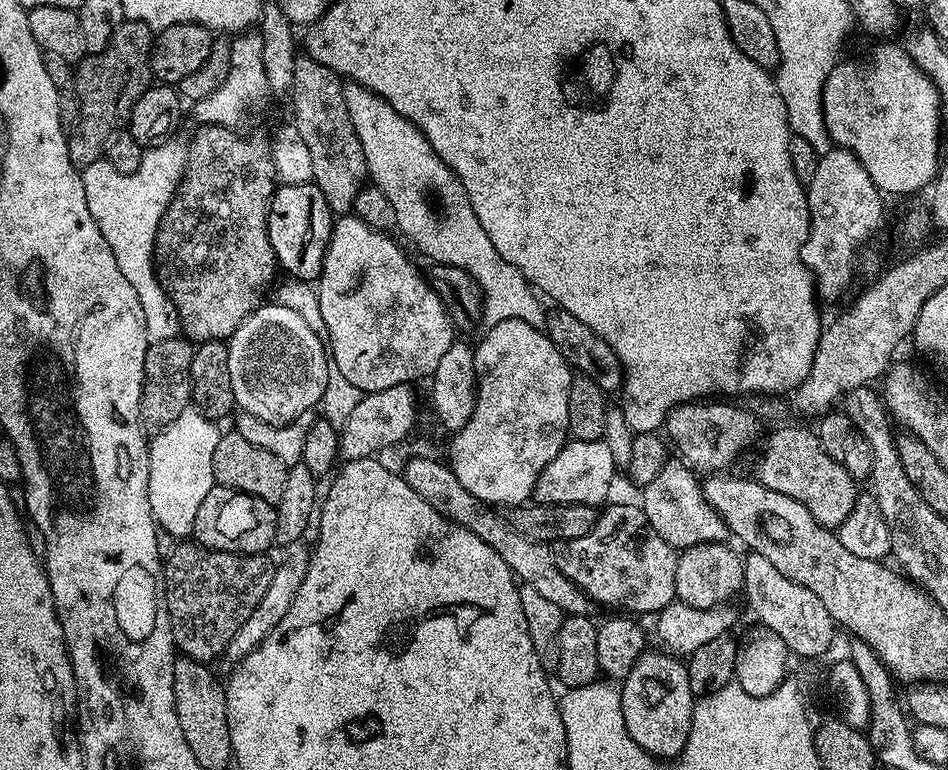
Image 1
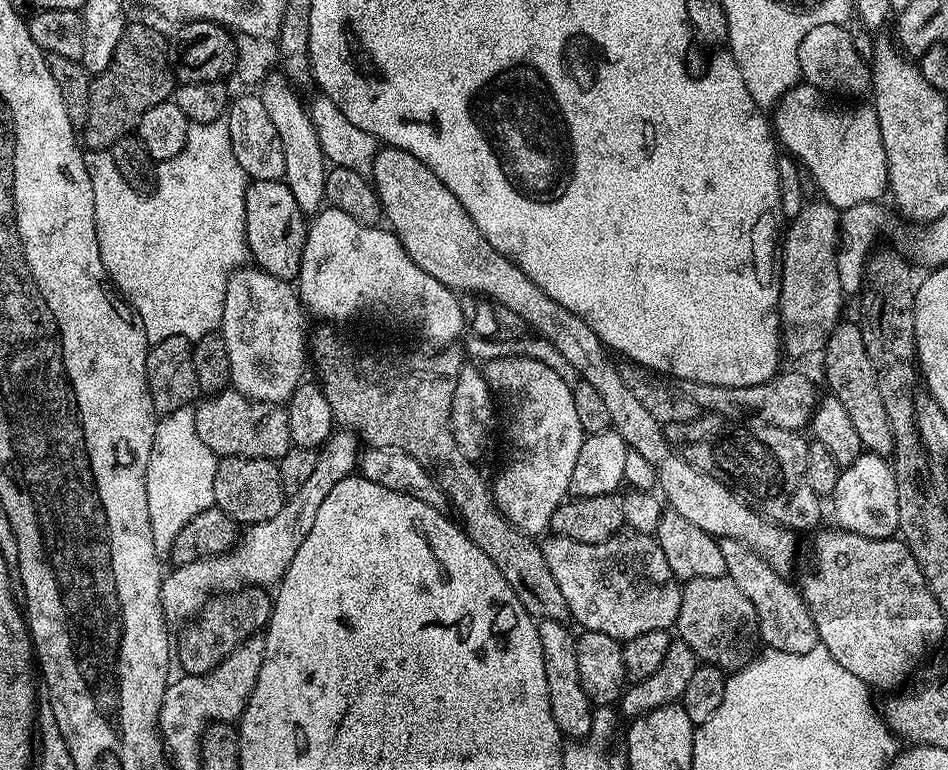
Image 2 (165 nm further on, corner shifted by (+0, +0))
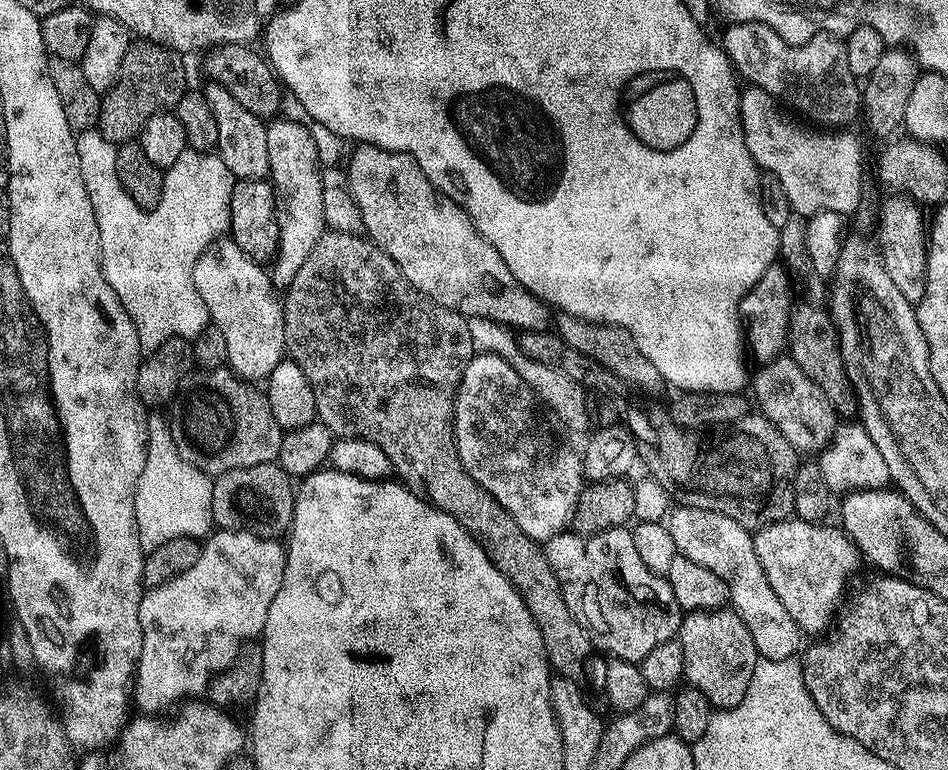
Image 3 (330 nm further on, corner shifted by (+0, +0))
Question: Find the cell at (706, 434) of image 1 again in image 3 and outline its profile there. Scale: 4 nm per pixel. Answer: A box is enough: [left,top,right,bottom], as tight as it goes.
[555,314,666,398]

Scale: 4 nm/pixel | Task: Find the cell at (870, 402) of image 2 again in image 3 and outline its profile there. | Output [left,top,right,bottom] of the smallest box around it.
[790,302,858,418]

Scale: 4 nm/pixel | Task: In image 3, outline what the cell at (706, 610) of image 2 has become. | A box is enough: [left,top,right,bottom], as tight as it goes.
[678,607,758,709]

